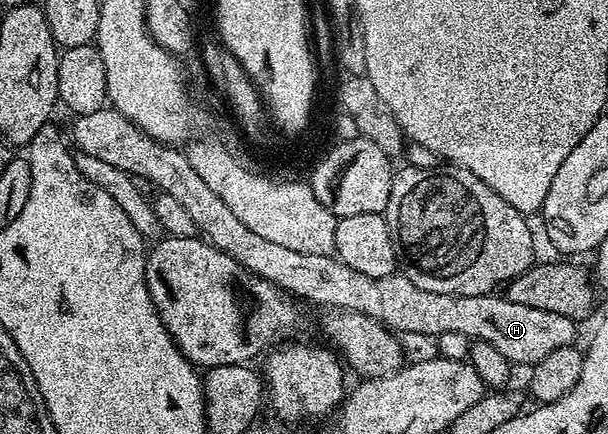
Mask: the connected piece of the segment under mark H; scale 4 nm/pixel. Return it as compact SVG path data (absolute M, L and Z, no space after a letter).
M109 105L100 107L95 113L76 116L72 121L71 143L80 154L108 161L110 165L115 165L115 169L123 169L141 181L146 179L154 183L157 191L175 197L187 209L206 242L243 265L250 276L271 281L298 300L318 303L324 309L365 314L394 333L410 331L435 336L463 333L471 341L493 345L513 365L538 363L555 349L570 346L576 340L573 338L577 335L578 324L574 320L559 313L531 309L531 305L519 305L501 293L479 297L431 293L427 289L419 289L419 285L415 285L404 273L394 273L382 279L367 277L367 273L358 273L333 255L295 253L295 249L286 249L275 241L267 241L267 237L259 237L259 233L247 229L247 225L243 225L243 221L231 213L223 199L210 190L195 173L184 150L168 143L155 142L147 137L147 133L127 121L123 113L114 111Z

